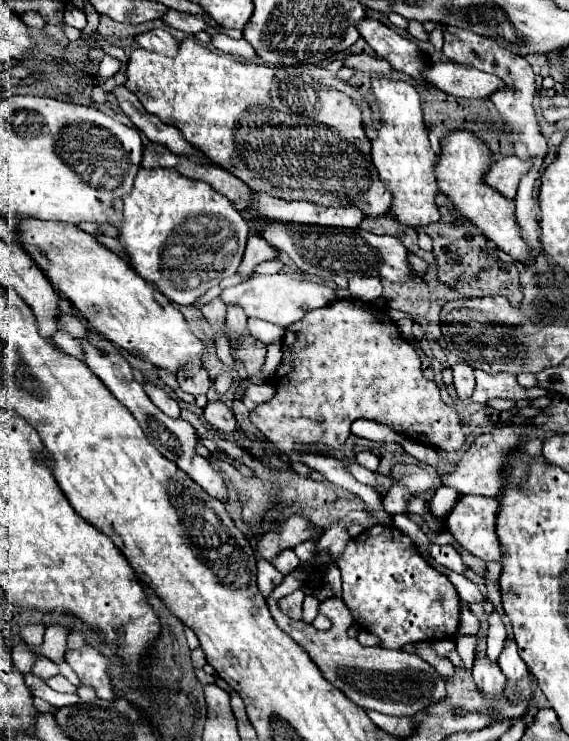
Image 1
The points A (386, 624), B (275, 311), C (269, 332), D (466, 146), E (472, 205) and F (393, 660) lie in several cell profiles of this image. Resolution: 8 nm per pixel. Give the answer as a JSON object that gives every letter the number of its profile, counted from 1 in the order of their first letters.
{"A":1,"B":2,"C":3,"D":4,"E":4,"F":5}

